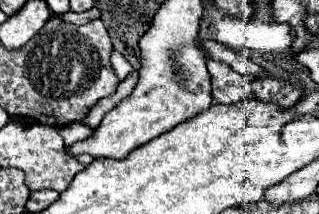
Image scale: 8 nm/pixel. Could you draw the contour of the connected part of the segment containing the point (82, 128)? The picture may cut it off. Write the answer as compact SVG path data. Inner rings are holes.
M71 123L61 127L59 133L64 138L65 147L72 145L76 141L89 137L94 129L78 123Z

